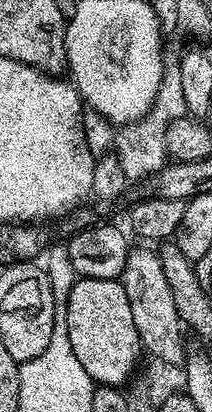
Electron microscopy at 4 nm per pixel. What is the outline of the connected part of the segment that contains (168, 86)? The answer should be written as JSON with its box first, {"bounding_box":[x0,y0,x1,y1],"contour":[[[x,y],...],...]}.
{"bounding_box":[114,69,187,181],"contour":[[[178,69],[165,70],[162,77],[162,85],[156,94],[156,100],[150,105],[150,109],[134,122],[125,124],[119,128],[116,135],[114,154],[122,165],[130,181],[142,179],[160,171],[168,161],[166,149],[166,129],[170,127],[170,121],[176,121],[178,117],[187,115],[186,100],[182,97],[182,73]]]}

